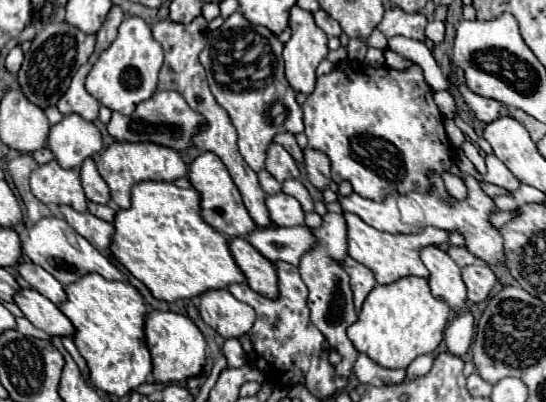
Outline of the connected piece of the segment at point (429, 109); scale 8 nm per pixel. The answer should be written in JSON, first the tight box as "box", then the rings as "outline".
{"box":[302,64,466,202],"outline":[[[340,64],[340,66],[336,66],[330,74],[318,76],[316,90],[314,90],[314,92],[308,96],[308,100],[302,104],[302,110],[304,110],[304,134],[308,136],[308,146],[314,148],[314,150],[324,152],[324,154],[330,158],[330,164],[332,164],[332,180],[334,180],[336,184],[342,182],[342,180],[348,180],[348,182],[352,184],[352,188],[354,188],[354,192],[360,194],[362,198],[380,202],[380,200],[384,200],[384,198],[386,198],[388,194],[392,194],[392,192],[398,192],[398,194],[408,194],[408,192],[412,192],[412,190],[426,192],[426,190],[430,188],[430,182],[428,182],[426,172],[428,172],[428,170],[434,170],[434,172],[440,172],[440,174],[442,174],[448,192],[450,192],[456,200],[464,200],[464,198],[466,198],[466,186],[464,186],[464,182],[462,182],[458,176],[452,176],[452,174],[446,172],[446,170],[456,162],[456,154],[454,154],[454,148],[450,146],[450,142],[448,142],[448,138],[446,138],[446,132],[444,132],[444,116],[440,114],[440,110],[438,110],[438,106],[434,104],[434,98],[432,98],[432,96],[434,96],[434,90],[426,84],[420,66],[412,66],[412,68],[406,70],[406,72],[398,72],[398,70],[388,68],[388,66],[382,66],[382,70],[376,70],[376,68],[370,68],[370,66],[358,68],[358,66],[350,64],[350,72],[344,74],[344,64]]]}

